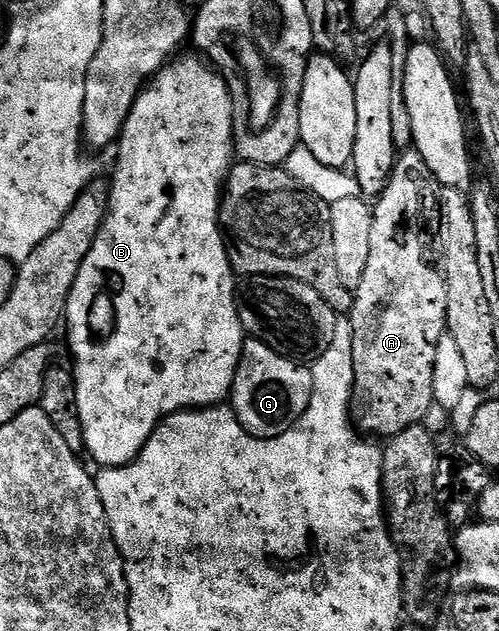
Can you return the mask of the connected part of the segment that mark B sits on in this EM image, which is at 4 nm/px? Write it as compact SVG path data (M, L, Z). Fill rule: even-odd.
M199 56L180 57L168 64L140 90L134 107L122 127L118 138L120 150L116 153L116 170L110 176L110 200L104 225L98 231L86 259L80 265L78 279L68 296L66 326L68 325L68 349L72 352L71 368L76 374L78 395L78 419L82 419L82 435L87 456L97 461L97 466L117 469L129 465L146 447L152 432L171 413L183 413L186 409L203 409L229 400L236 368L242 355L246 334L236 310L238 281L234 276L232 261L228 257L228 245L220 227L220 198L228 170L234 164L234 130L238 114L232 110L234 97L228 90L228 82Z

